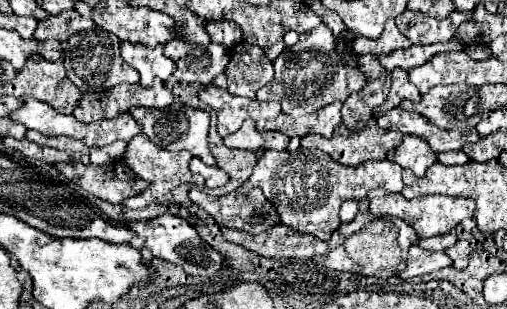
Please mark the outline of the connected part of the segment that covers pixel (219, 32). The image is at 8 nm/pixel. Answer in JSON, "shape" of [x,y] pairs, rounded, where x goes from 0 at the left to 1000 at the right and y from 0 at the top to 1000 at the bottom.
{"shape":[[[410,71],[406,97],[414,104],[418,136],[426,142],[442,142],[442,149],[462,149],[477,129],[477,97],[469,91],[469,78],[462,71]]]}

